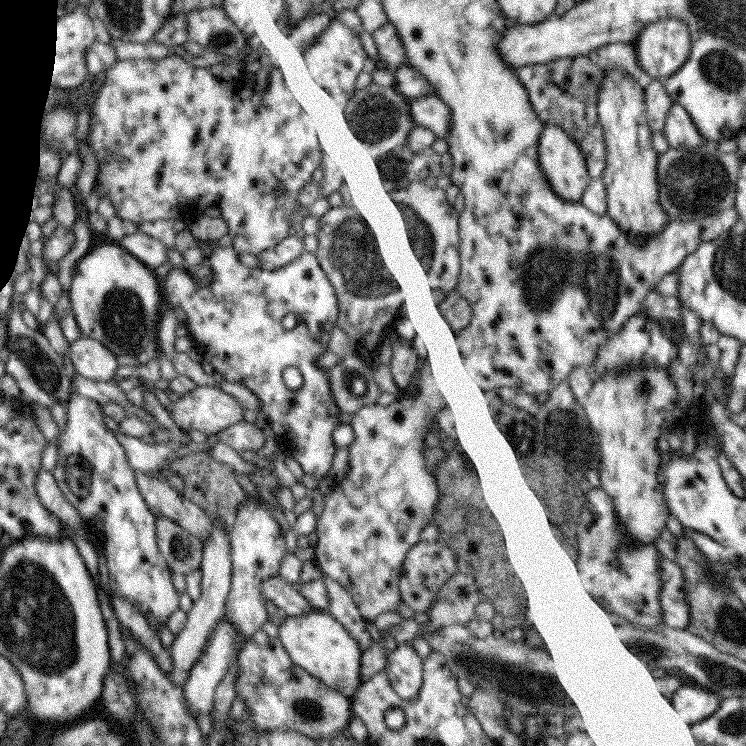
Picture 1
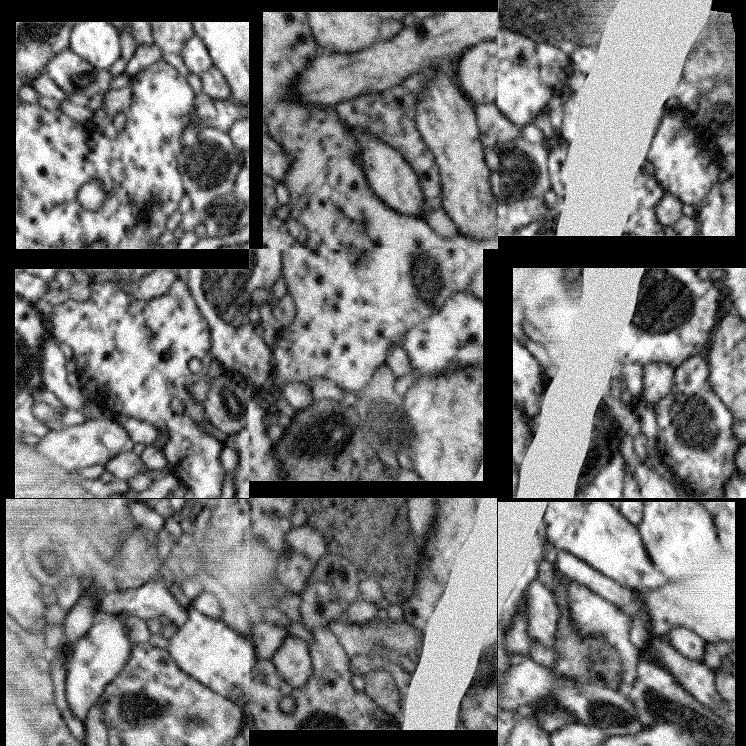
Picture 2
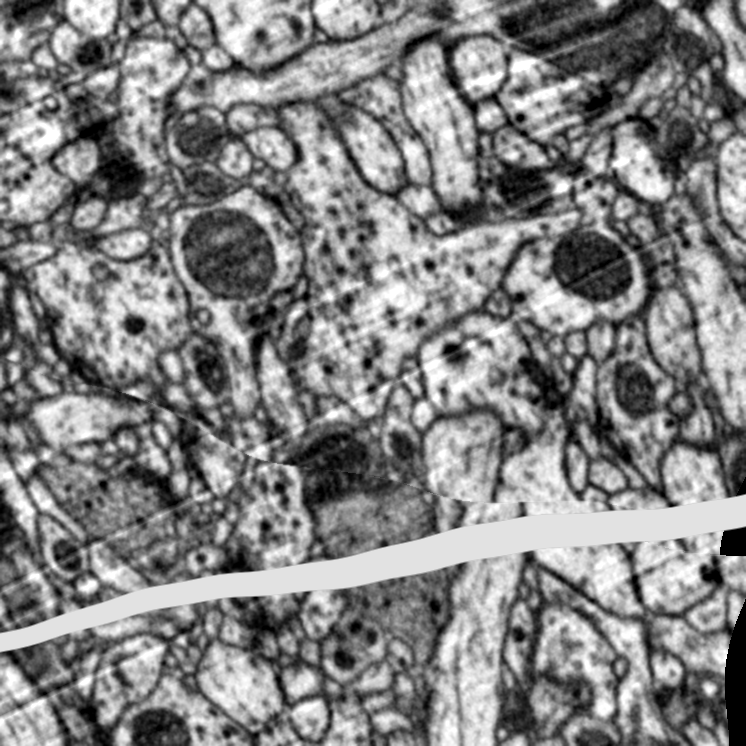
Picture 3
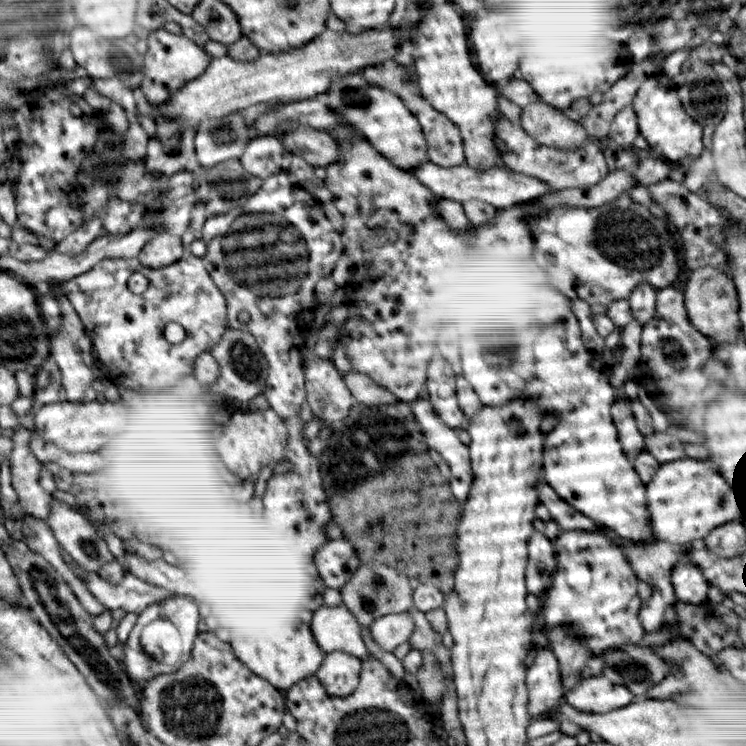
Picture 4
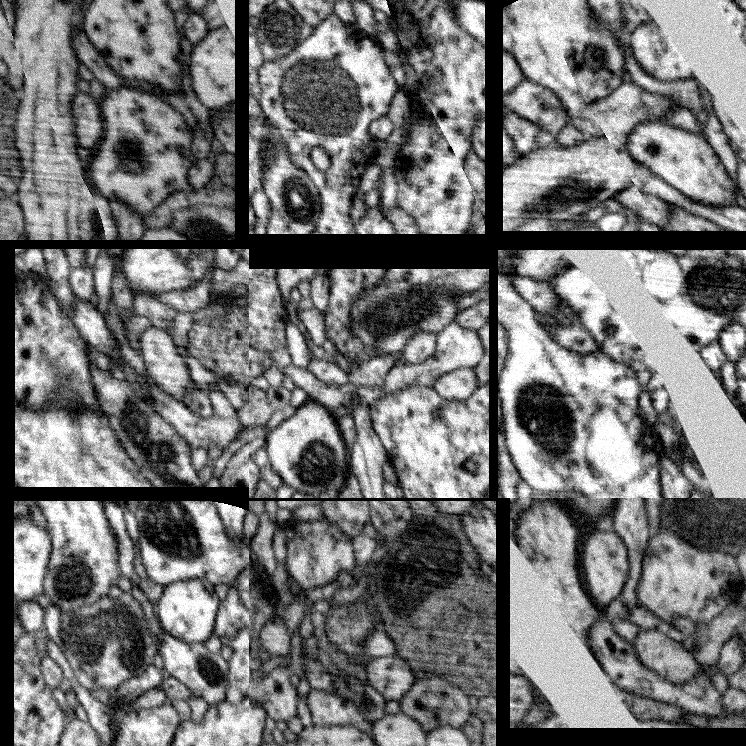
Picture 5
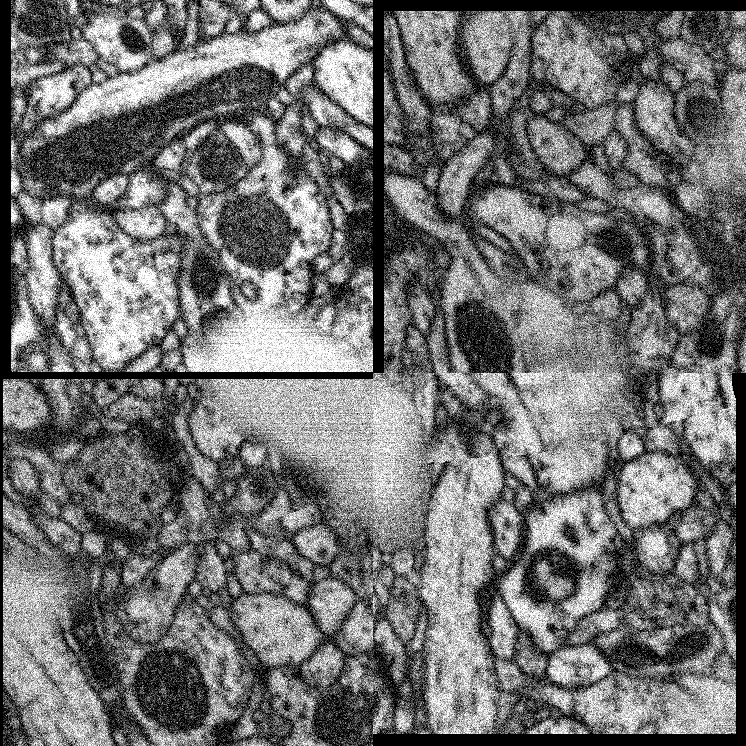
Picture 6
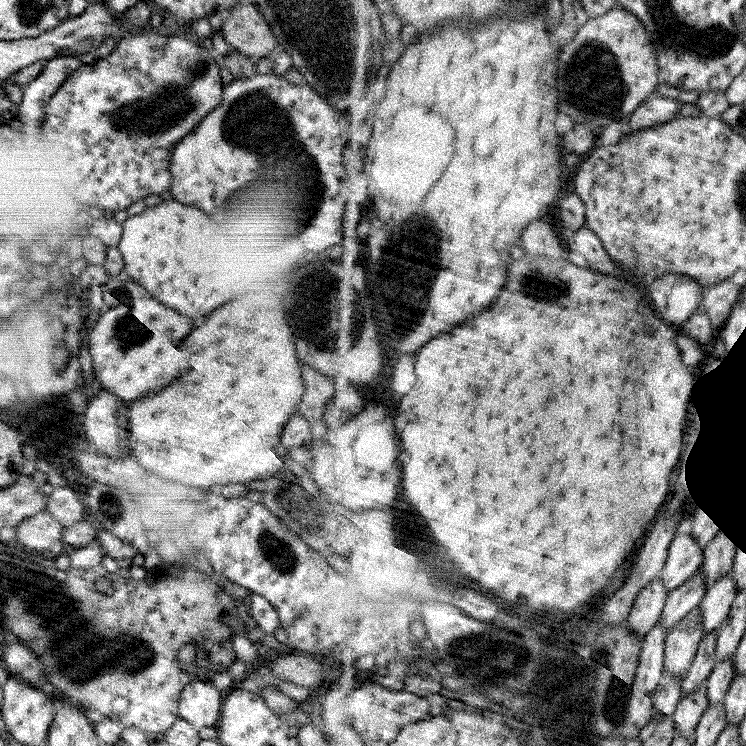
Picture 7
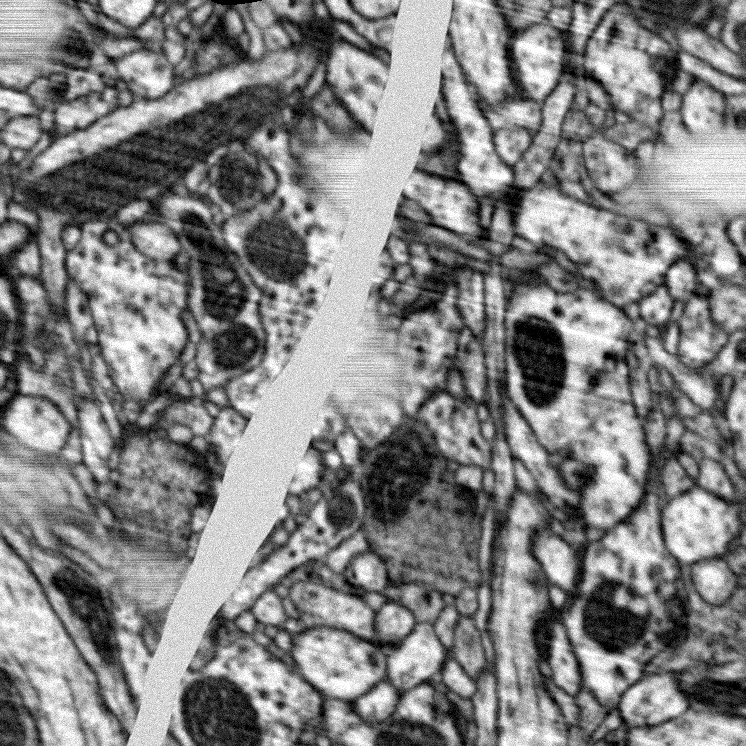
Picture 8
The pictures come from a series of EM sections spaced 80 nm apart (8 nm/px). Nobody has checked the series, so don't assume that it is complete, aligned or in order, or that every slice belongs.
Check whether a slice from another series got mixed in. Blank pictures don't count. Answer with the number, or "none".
7

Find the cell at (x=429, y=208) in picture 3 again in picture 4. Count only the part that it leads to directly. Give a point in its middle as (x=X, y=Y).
(x=501, y=187)

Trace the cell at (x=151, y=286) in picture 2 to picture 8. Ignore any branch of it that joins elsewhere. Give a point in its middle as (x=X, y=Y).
(x=159, y=243)

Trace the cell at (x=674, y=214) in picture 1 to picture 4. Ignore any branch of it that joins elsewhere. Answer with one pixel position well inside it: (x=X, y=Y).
(x=561, y=169)

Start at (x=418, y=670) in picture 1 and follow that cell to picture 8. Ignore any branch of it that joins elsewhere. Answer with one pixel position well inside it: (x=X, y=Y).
(x=381, y=702)

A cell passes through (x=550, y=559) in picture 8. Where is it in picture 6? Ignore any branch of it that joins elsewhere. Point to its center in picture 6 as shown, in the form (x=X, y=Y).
(x=508, y=526)

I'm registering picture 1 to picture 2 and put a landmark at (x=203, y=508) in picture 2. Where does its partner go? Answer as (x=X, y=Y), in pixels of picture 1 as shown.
(x=317, y=502)

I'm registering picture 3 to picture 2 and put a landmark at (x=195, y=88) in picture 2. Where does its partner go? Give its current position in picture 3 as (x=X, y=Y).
(x=196, y=64)

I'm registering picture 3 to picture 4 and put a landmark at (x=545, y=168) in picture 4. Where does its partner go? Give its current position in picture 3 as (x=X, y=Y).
(x=512, y=194)

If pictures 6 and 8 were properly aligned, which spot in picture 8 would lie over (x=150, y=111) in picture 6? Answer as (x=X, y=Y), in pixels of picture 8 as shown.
(x=173, y=133)

